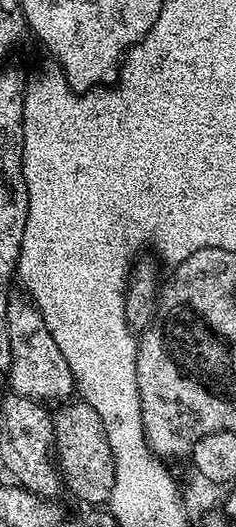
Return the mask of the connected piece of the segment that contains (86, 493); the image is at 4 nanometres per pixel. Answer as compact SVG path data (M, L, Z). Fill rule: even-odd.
M82 399L64 403L55 410L52 426L56 428L56 448L54 460L63 484L73 495L88 505L103 506L110 499L116 482L116 464L106 439L106 431L98 411ZM73 404L73 405L72 405Z

